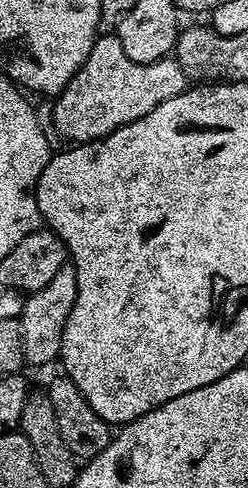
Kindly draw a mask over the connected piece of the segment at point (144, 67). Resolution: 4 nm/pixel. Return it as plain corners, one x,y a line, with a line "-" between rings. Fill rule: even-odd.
105,33
94,38
75,77
71,77
61,94
52,100
53,129
58,136
69,139
65,141
70,144
90,143
115,133
117,127
147,117
151,109
163,105
163,101
171,101
171,97
186,89
187,80
176,58
136,63
123,53
116,34

